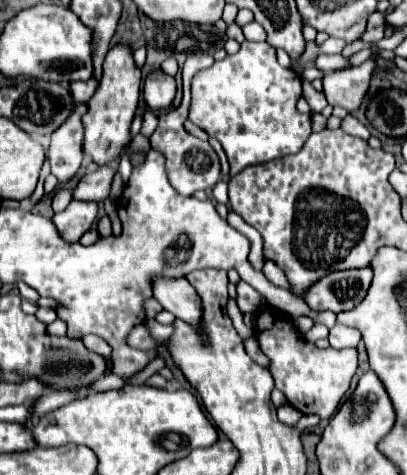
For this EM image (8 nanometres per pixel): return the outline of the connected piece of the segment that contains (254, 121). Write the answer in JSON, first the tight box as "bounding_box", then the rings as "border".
{"bounding_box":[190,41,312,175],"border":[[[244,41],[236,55],[228,55],[210,69],[196,73],[192,79],[190,121],[222,143],[230,161],[230,175],[236,175],[248,165],[292,155],[302,149],[312,127],[310,115],[296,111],[300,95],[300,75],[280,67],[276,51],[266,41]]]}

